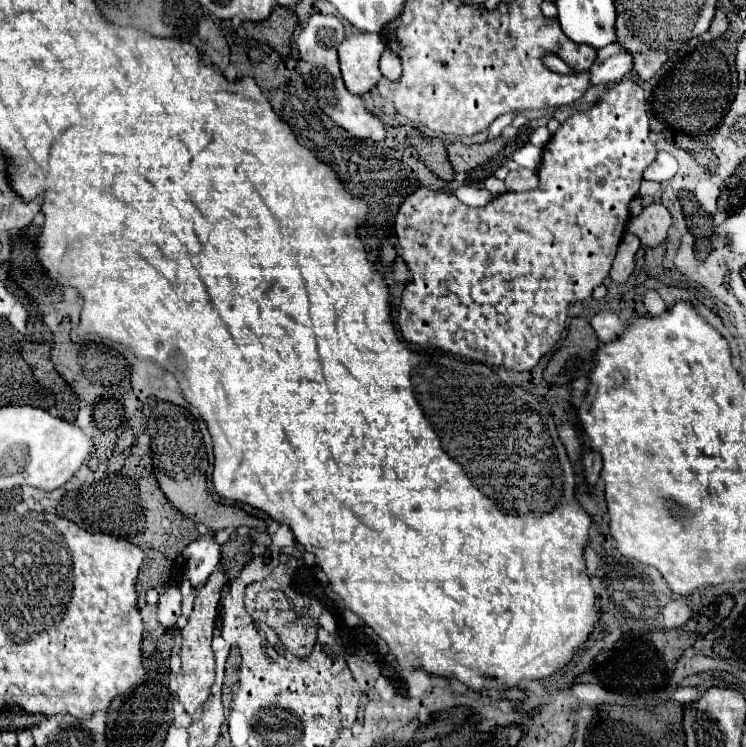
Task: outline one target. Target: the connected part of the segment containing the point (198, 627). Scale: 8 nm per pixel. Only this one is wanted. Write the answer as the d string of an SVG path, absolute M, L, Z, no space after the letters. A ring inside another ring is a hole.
M187 623L181 631L181 635L183 635L183 645L181 645L183 665L177 675L177 683L179 683L177 697L189 715L193 715L193 711L207 701L209 689L215 681L215 661L213 661L213 649L211 649L213 629L215 629L215 623Z

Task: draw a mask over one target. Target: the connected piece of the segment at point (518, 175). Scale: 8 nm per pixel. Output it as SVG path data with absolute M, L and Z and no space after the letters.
M531 169L509 171L509 175L505 177L505 187L507 191L531 191L539 187L539 177Z

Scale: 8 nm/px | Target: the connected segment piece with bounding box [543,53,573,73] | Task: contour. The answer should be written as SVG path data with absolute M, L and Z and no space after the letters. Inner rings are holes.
M547 53L545 57L543 57L543 61L545 61L545 67L549 67L551 71L557 71L557 73L573 73L573 69L571 67L567 67L557 55L553 55L553 53Z

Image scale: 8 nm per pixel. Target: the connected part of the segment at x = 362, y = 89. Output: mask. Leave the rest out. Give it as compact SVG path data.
M355 33L339 45L341 75L347 91L353 95L365 95L377 85L381 77L379 57L385 51L385 43L377 33Z

